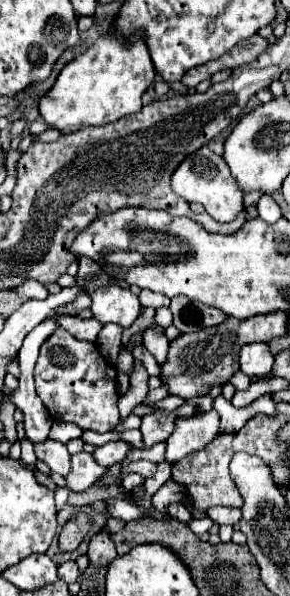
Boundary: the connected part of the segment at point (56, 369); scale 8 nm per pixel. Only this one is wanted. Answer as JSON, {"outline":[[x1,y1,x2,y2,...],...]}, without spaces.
{"outline":[[56,329,40,347,40,357,34,367,36,393,44,407,56,421,76,423,82,429,112,431,118,421,118,393,116,393,116,371,100,355,96,343,74,339,68,331]]}

